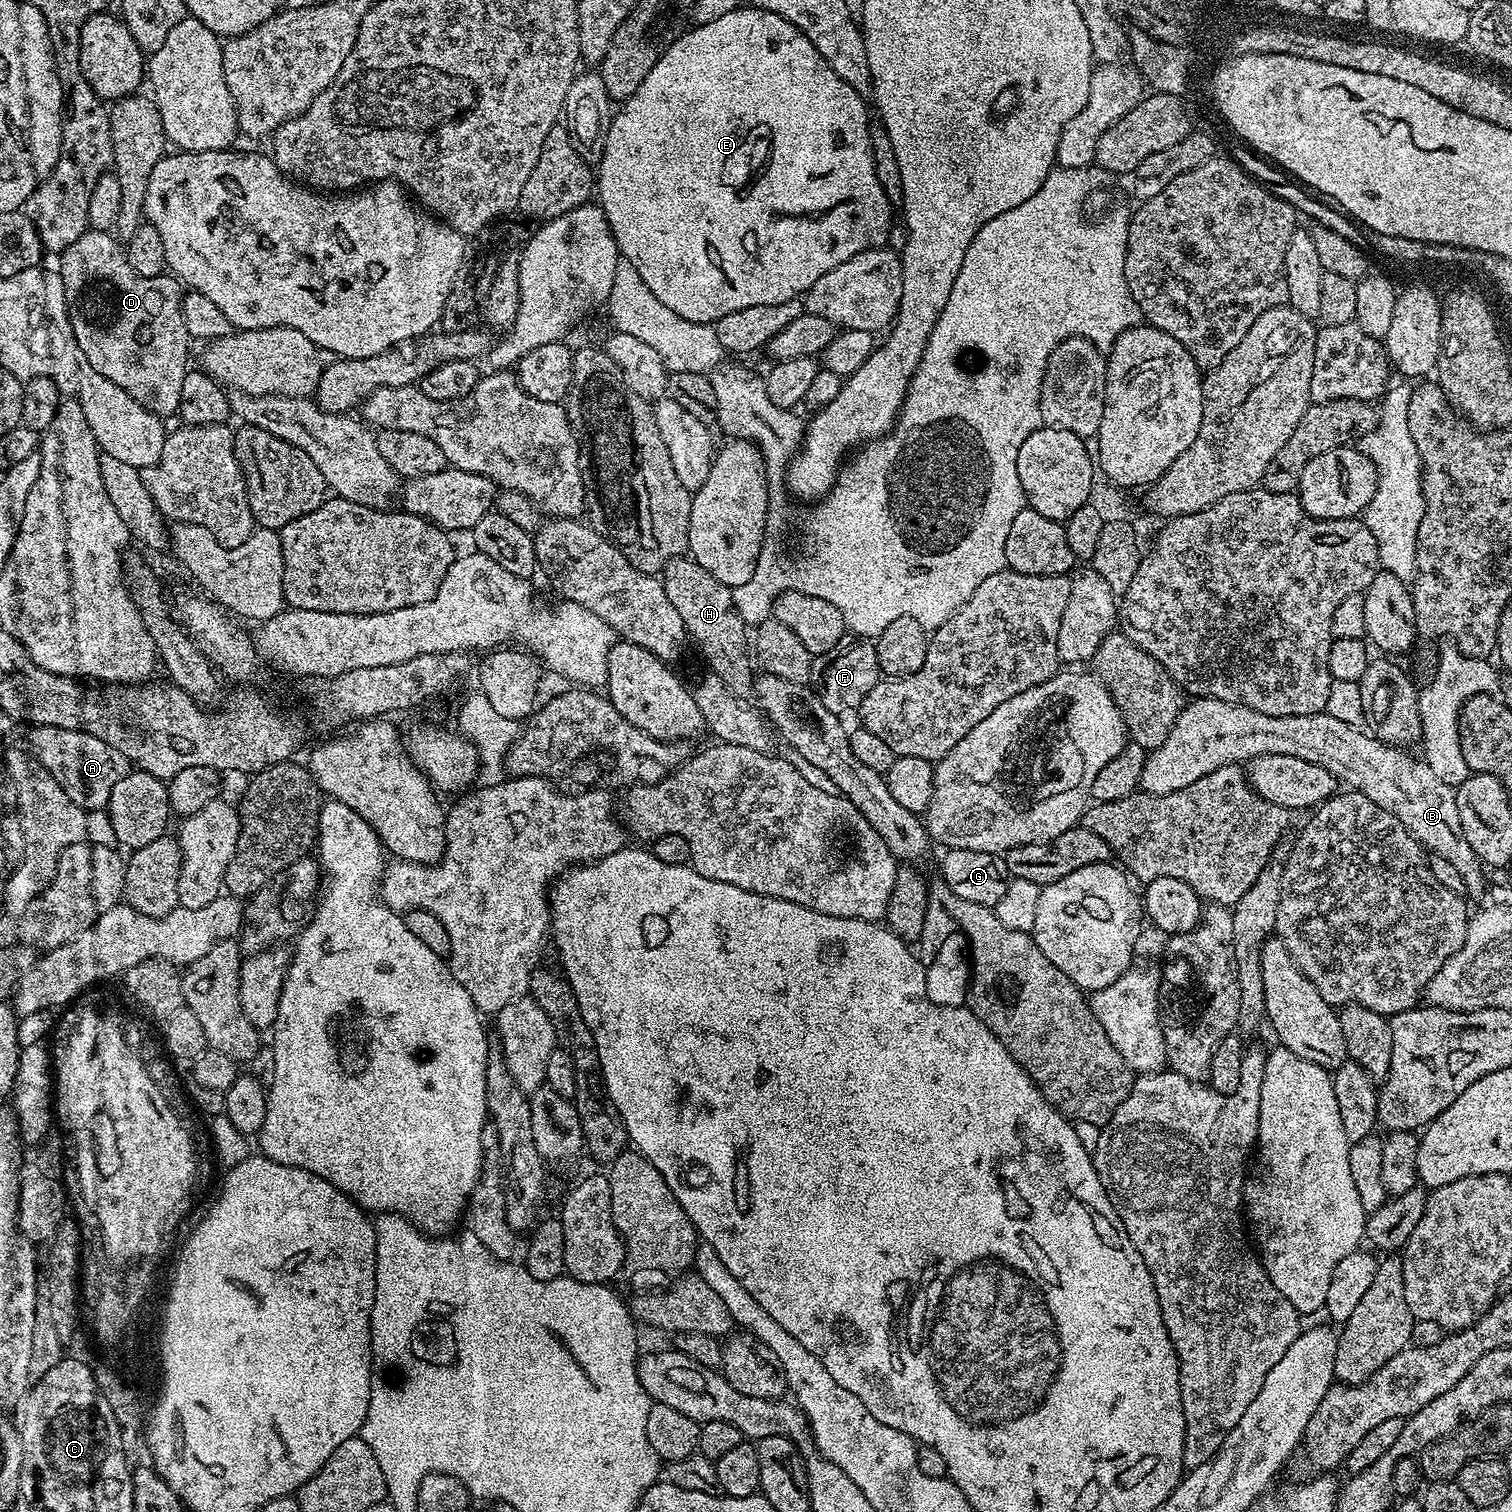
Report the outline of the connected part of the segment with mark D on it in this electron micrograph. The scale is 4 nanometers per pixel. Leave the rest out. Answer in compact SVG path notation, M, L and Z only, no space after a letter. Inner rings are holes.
M89 230L59 257L58 271L64 283L64 301L68 307L70 326L78 347L86 354L86 362L110 378L114 386L122 386L136 400L148 405L161 418L175 417L180 411L182 378L190 371L186 322L182 322L182 284L171 274L140 276L130 266L125 245L108 230Z

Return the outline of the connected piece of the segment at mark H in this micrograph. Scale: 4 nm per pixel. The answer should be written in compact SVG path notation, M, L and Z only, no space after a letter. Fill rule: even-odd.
M687 555L679 556L670 561L662 569L662 579L664 589L666 590L666 598L670 598L670 602L674 605L674 610L678 610L678 615L682 617L684 629L687 630L694 644L696 640L701 654L708 659L708 664L712 667L709 668L711 675L722 678L722 682L735 696L744 696L751 693L754 688L754 671L752 672L754 660L750 655L750 636L749 633L748 636L744 633L746 631L746 625L734 606L732 589L728 588L722 582L718 582L718 578L714 578L714 574L702 570L702 566L698 566L698 562L689 558Z

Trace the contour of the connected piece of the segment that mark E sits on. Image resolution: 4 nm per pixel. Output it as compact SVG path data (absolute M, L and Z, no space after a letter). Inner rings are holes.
M741 6L730 10L730 14L722 14L722 18L714 18L714 22L689 27L684 35L679 36L664 51L662 58L654 62L654 70L650 70L650 74L642 78L642 86L638 86L638 90L634 90L632 97L619 105L618 111L612 118L610 134L606 134L606 146L598 165L598 179L595 181L594 188L598 193L598 207L606 214L608 225L612 227L616 247L620 249L621 257L632 263L634 270L638 270L638 274L642 274L642 282L650 286L650 294L654 294L658 302L664 303L669 310L674 310L674 314L679 314L681 318L686 318L695 324L715 325L716 321L726 318L726 314L734 314L734 310L747 310L750 306L774 306L778 302L790 302L803 297L812 289L814 282L818 282L822 274L830 274L834 266L842 266L842 262L854 258L854 254L864 252L867 248L881 247L887 241L884 239L887 238L888 231L892 228L894 205L886 198L886 194L882 194L878 174L874 174L874 154L870 146L870 117L868 117L870 108L869 105L867 108L864 103L866 103L865 97L857 94L845 80L838 78L838 74L834 74L830 62L826 62L826 58L818 54L814 42L810 42L810 38L806 38L802 30L786 22L786 18L778 18L778 14L770 14L770 10Z

